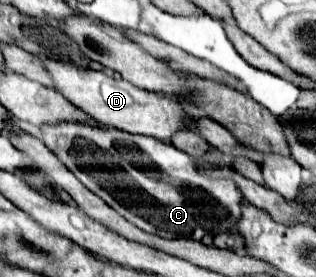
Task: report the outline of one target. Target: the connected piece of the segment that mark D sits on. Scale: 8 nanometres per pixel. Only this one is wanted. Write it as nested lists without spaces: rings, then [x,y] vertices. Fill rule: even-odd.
[[[42,57],[40,61],[48,71],[48,75],[52,77],[54,89],[104,127],[116,127],[128,133],[150,135],[160,141],[170,139],[178,129],[182,129],[182,117],[186,115],[186,111],[182,103],[176,99],[158,97],[156,93],[136,89],[132,83],[124,79],[114,79],[104,71],[78,67],[72,61],[52,61],[48,57]]]

